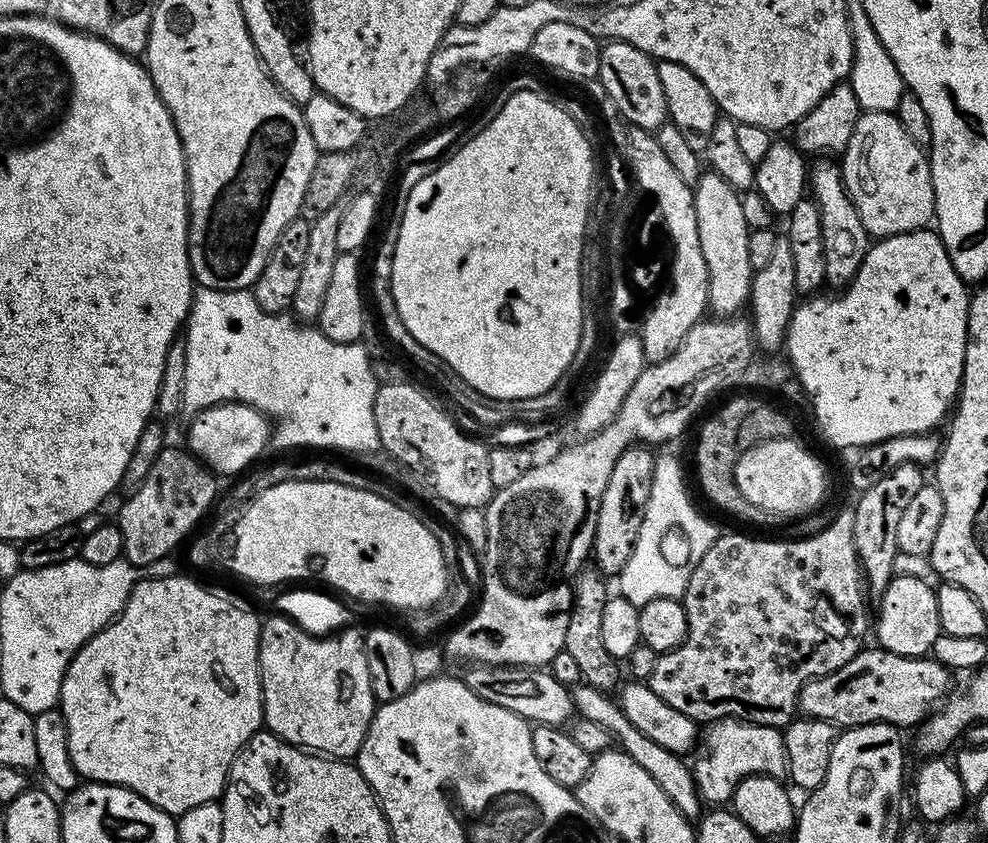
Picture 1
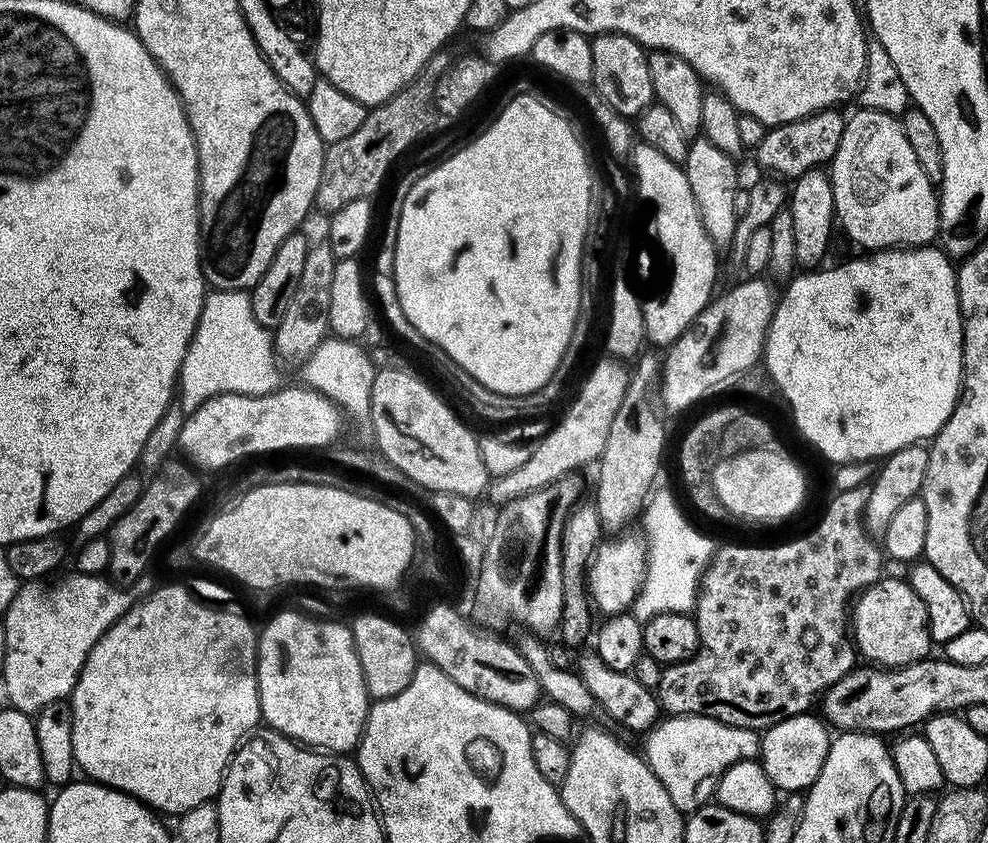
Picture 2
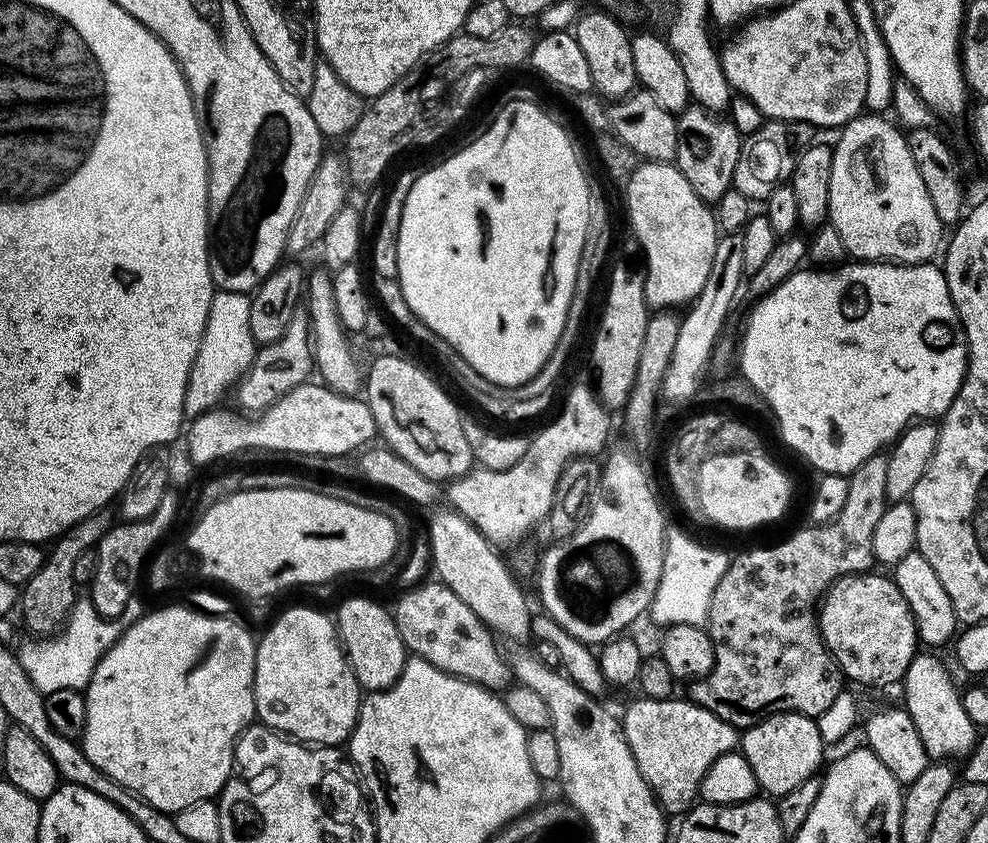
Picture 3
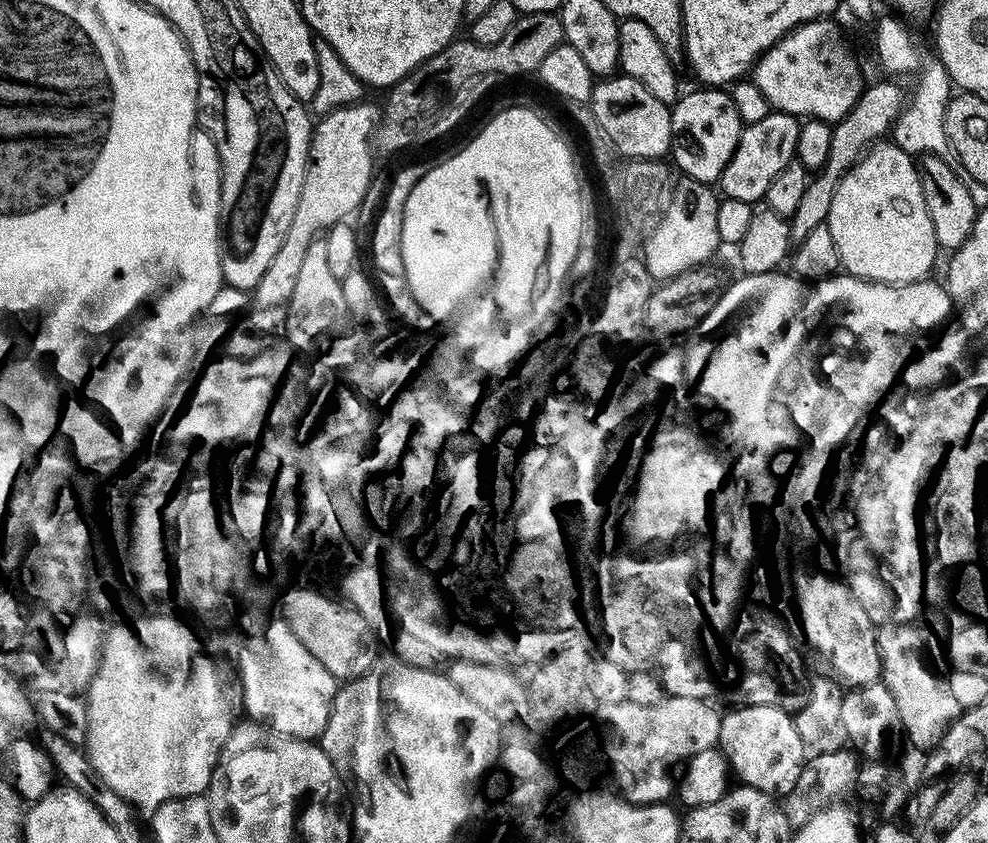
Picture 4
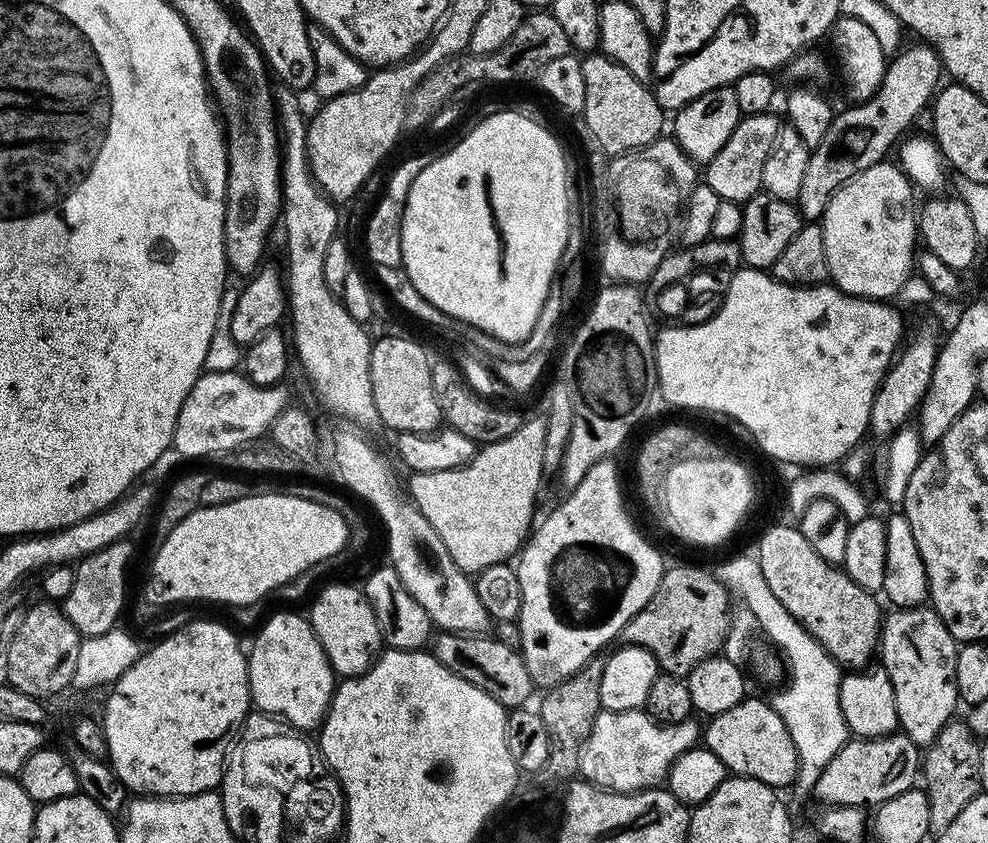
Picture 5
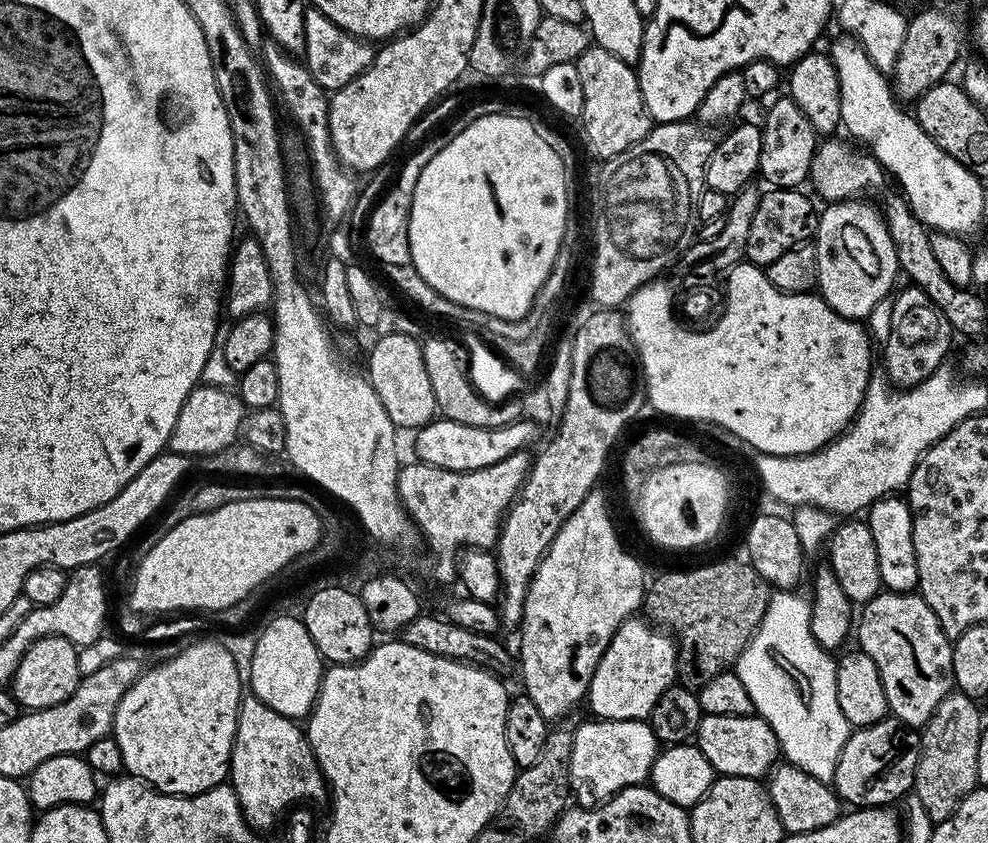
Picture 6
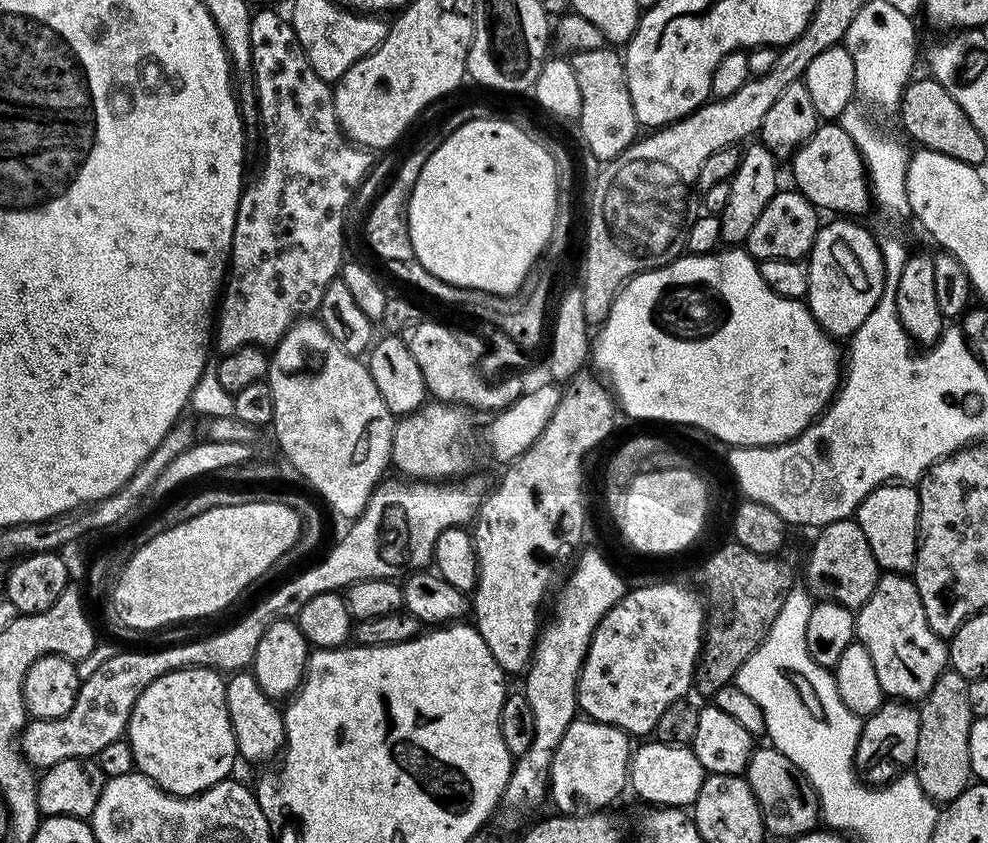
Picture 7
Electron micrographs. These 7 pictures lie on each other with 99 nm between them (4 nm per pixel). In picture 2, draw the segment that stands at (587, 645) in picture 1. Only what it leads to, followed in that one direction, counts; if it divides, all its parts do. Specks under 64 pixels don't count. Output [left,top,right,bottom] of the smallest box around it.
[558,496,604,646]

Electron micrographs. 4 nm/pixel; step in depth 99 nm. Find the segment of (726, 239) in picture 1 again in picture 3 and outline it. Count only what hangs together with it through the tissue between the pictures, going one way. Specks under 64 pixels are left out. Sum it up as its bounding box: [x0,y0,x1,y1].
[674,106,742,202]

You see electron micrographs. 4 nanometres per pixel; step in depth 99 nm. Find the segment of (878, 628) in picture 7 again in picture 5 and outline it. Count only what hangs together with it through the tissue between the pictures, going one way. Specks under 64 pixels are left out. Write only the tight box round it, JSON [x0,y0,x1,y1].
[878,607,958,746]

